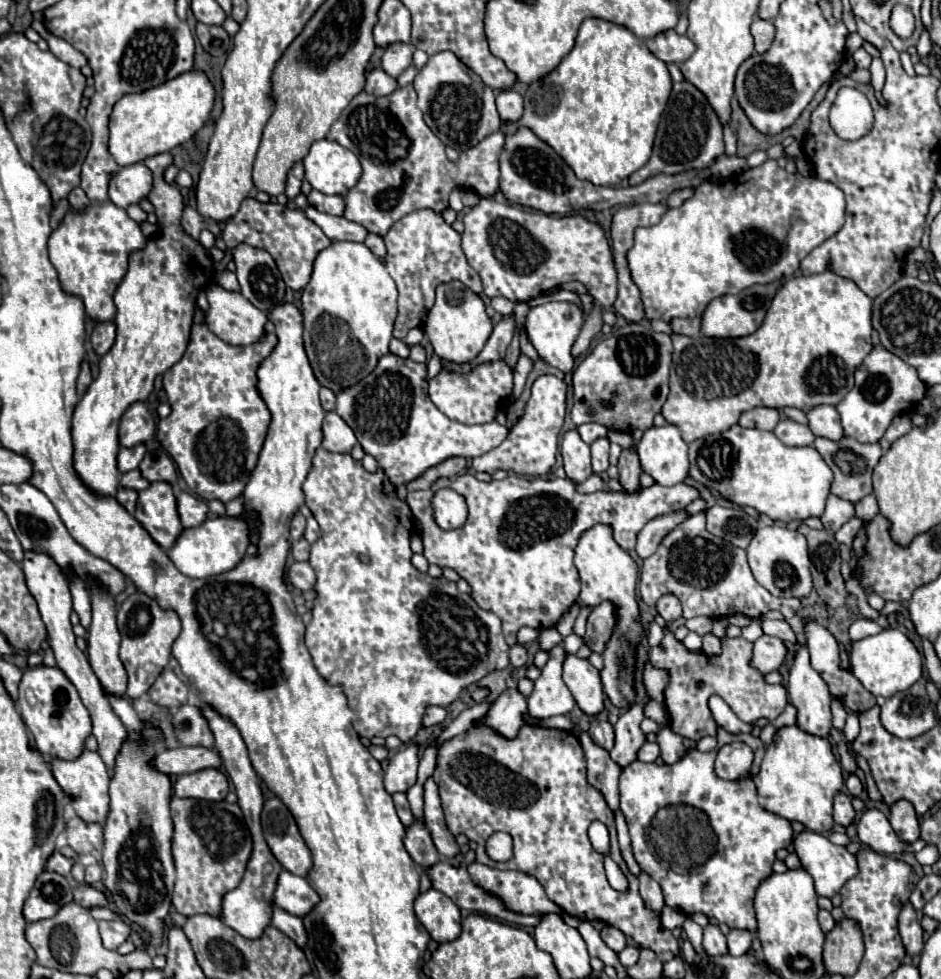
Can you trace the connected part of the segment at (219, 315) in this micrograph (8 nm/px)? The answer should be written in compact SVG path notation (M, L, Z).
M212 285L206 295L210 303L206 323L216 337L228 345L252 345L262 337L268 317L244 299L242 293Z

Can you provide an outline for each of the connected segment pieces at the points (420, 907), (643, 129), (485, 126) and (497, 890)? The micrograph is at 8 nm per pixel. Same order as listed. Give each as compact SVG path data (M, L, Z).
M436 889L420 893L414 911L436 943L454 941L460 935L460 909L456 903Z
M592 17L580 25L576 45L562 63L528 87L520 125L530 127L542 141L546 141L572 167L578 179L592 181L594 185L618 185L650 159L656 127L670 91L672 77L666 63L656 59L642 39L622 25Z
M440 51L428 59L422 73L414 79L414 89L418 93L418 107L424 111L426 125L440 137L444 145L456 151L470 149L478 145L490 133L500 131L502 121L496 113L494 91L484 85L484 81L472 73L452 51Z
M470 863L468 873L482 889L500 897L504 905L516 913L524 915L562 913L560 907L546 897L544 887L532 875L520 871L500 871L486 867L482 863Z

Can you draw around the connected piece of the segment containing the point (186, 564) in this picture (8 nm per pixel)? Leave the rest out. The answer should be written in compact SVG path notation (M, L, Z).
M212 515L202 525L192 527L192 529L184 529L178 535L176 543L166 553L172 559L172 563L178 567L180 573L184 573L186 577L202 579L202 577L218 575L228 569L234 569L240 563L240 559L246 555L248 543L250 543L248 525L244 519Z

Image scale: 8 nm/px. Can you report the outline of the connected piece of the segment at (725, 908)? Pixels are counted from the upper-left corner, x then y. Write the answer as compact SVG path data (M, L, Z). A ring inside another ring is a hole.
M718 727L716 739L717 747L712 753L688 751L674 765L634 761L628 767L624 767L620 775L620 809L624 811L628 821L634 857L642 871L646 871L660 883L666 905L686 915L704 913L708 917L716 917L720 923L726 923L730 929L746 929L754 933L758 927L754 915L756 889L774 873L772 863L776 861L776 851L786 849L792 843L792 827L786 819L768 813L758 805L756 787L750 777L738 781L724 781L714 773L714 759L718 749L732 741L740 741L752 747L754 751L752 775L756 775L760 769L760 761L766 753L762 739L750 733L732 735L722 727Z

